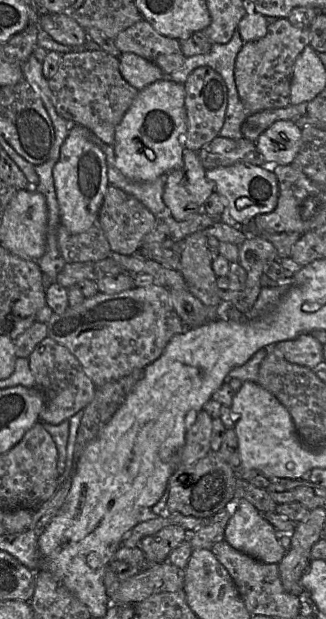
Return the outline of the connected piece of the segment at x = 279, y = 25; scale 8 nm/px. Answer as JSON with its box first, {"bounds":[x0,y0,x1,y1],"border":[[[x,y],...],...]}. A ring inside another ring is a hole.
{"bounds":[234,17,309,117],"border":[[[286,17],[269,23],[264,37],[243,44],[235,59],[234,77],[239,98],[247,109],[247,117],[266,109],[282,108],[290,104],[294,63],[309,43],[309,29],[293,26]]]}

